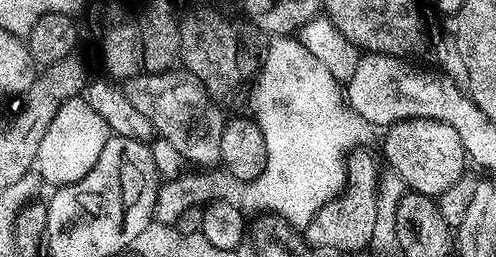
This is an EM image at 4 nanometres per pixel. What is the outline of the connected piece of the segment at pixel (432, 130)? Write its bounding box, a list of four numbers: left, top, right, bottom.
[382,118,468,198]

